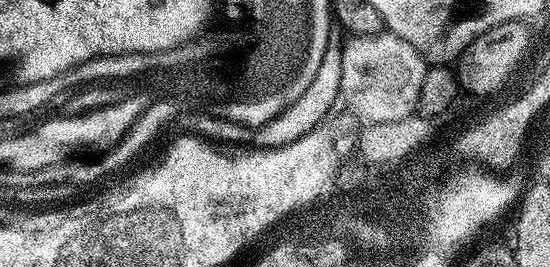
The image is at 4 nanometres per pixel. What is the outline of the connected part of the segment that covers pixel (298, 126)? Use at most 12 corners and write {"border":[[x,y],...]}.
{"border":[[329,41],[306,92],[261,126],[206,116],[220,144],[285,146],[321,125],[340,98],[343,45]]}

